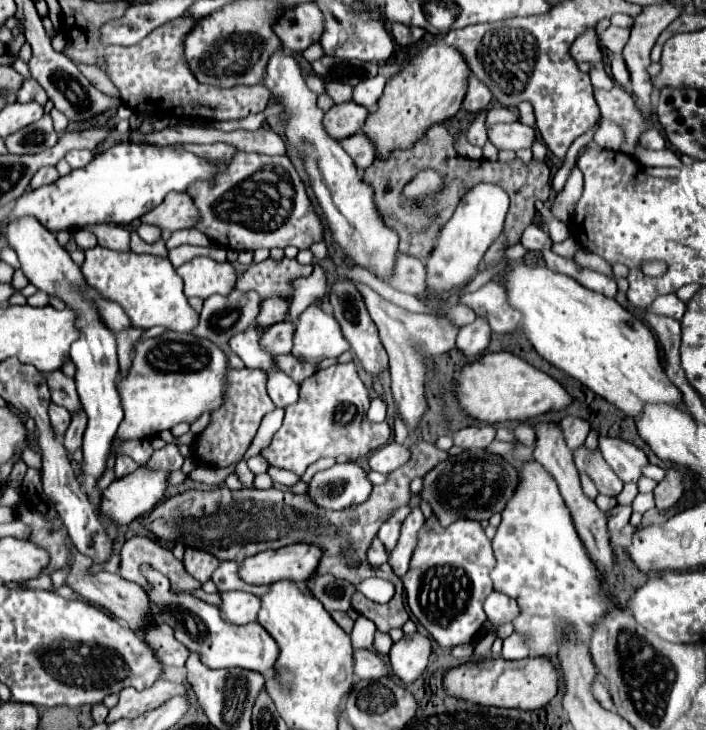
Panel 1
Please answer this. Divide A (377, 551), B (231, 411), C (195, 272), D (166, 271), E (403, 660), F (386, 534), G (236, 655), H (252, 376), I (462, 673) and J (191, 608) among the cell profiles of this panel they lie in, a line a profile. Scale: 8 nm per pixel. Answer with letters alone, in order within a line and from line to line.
A
B H
C
D
E
F
G J
I

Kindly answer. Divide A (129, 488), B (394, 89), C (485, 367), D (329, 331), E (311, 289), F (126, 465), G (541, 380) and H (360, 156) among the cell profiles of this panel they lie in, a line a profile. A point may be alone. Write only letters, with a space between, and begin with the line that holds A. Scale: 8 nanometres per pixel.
A
B
C G
D
E
F
H

